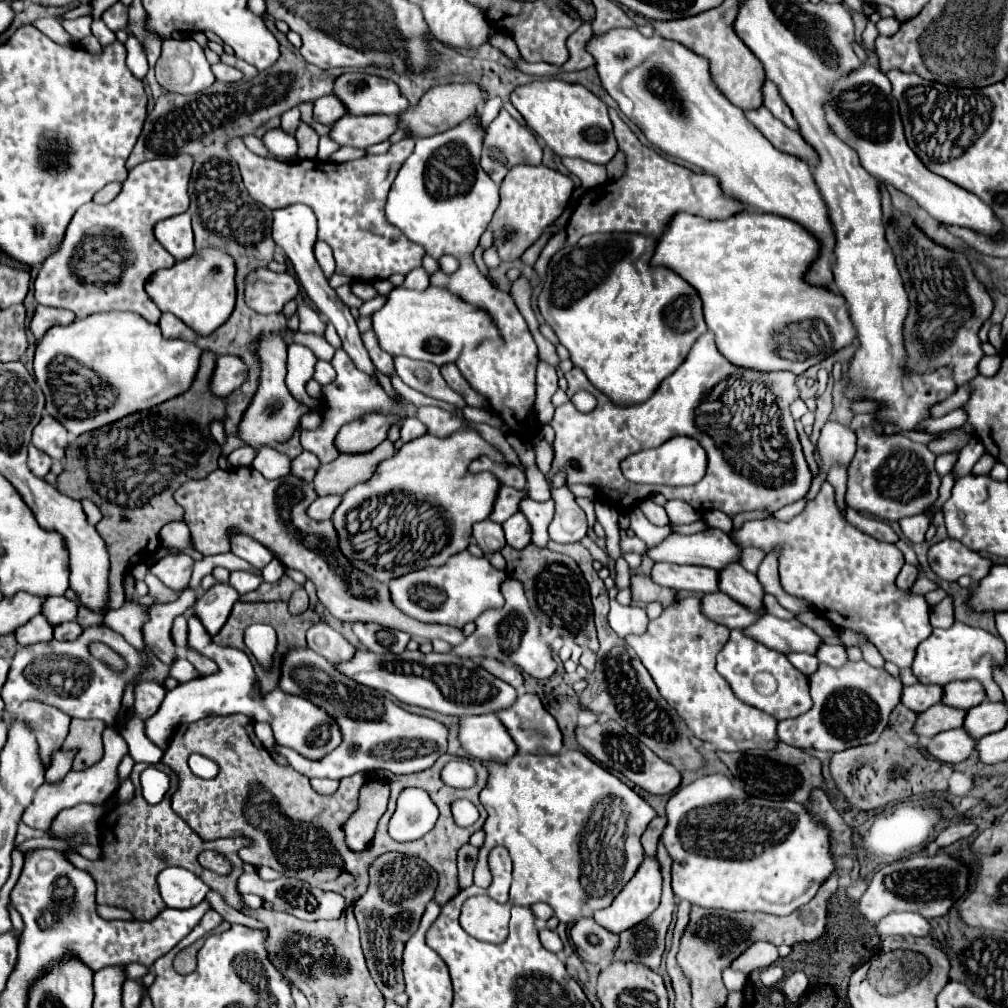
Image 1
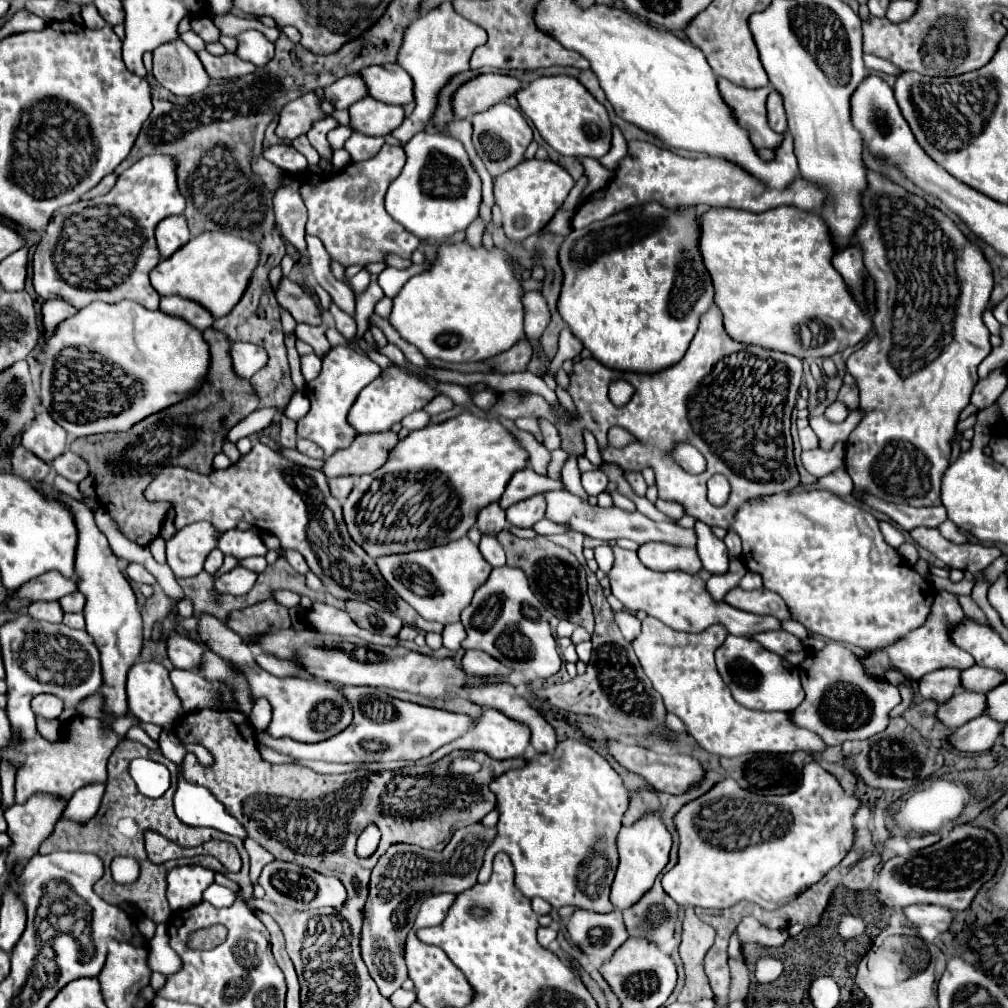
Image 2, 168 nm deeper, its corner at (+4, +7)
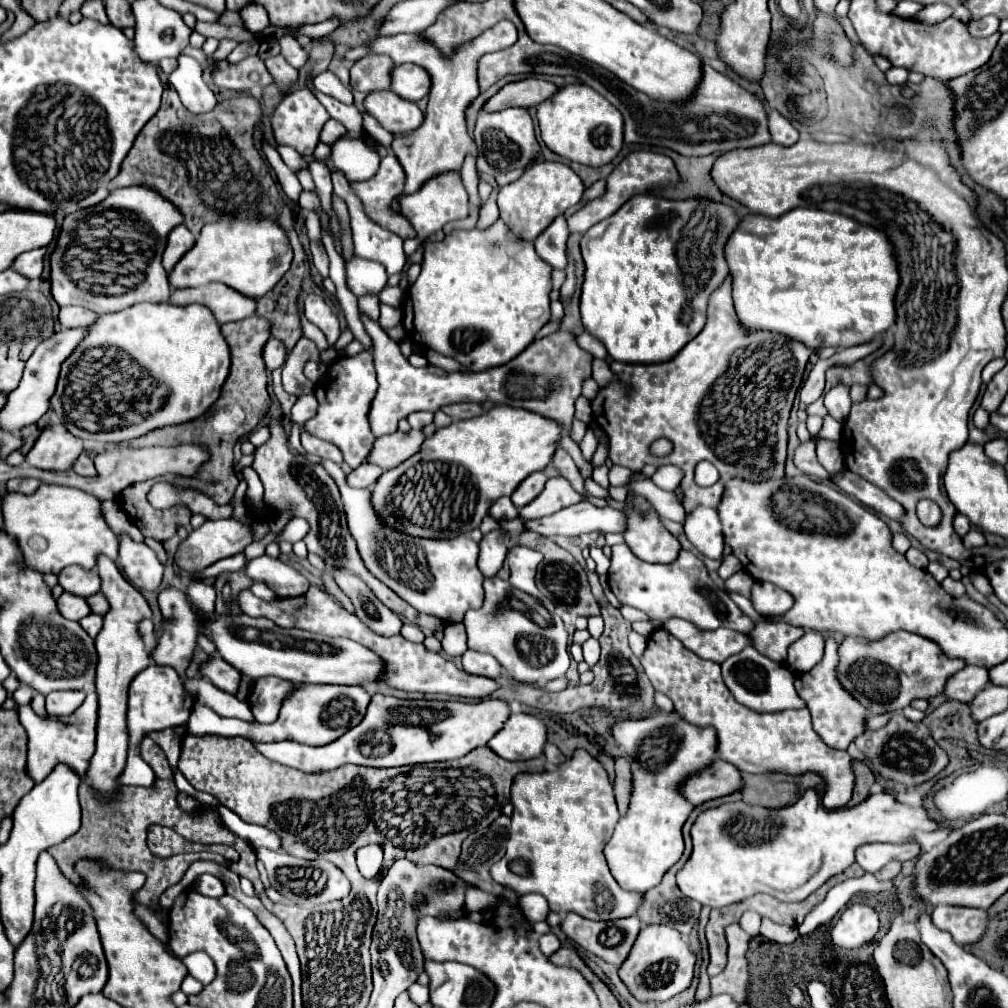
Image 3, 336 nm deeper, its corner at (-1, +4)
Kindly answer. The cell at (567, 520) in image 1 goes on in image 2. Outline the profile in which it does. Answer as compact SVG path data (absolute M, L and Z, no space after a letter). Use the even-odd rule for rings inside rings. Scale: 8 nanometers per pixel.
M548 519L538 521L532 529L534 529L538 535L554 535L554 533L566 533L566 531L568 531L568 527L560 527L560 525L556 525L556 523L548 521Z

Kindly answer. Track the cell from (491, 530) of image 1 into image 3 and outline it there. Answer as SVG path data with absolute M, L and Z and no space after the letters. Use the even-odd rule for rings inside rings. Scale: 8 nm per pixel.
M499 498L499 500L491 506L489 516L491 516L493 520L513 520L513 518L519 516L519 512L517 512L517 508L513 506L513 502L511 502L509 498Z

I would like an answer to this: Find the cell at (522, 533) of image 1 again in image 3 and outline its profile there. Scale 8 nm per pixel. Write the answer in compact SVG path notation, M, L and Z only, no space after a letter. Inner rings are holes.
M559 476L559 478L549 478L545 484L545 490L527 506L523 506L519 510L519 518L521 520L535 520L535 518L543 518L549 516L565 506L571 506L575 502L581 502L581 494L575 492L571 488L571 484Z

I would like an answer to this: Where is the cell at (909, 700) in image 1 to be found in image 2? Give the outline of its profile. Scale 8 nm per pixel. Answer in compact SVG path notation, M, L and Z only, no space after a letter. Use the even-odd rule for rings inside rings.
M954 667L924 675L918 685L918 691L924 695L924 699L936 699L938 703L946 703L956 689L960 689L960 669Z

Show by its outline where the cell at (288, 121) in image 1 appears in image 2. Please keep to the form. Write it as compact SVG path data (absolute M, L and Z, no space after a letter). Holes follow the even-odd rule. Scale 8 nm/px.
M306 93L294 101L290 101L282 111L280 111L280 121L276 127L276 135L280 139L294 141L300 135L306 135L312 127L314 121L324 119L326 113L320 109L320 99L316 93Z

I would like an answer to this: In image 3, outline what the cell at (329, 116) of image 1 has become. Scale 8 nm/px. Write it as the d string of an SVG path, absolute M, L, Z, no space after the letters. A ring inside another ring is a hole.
M377 54L363 56L351 68L353 88L359 92L365 92L365 94L369 94L373 90L389 88L391 68L393 68L393 62L387 56L377 56Z

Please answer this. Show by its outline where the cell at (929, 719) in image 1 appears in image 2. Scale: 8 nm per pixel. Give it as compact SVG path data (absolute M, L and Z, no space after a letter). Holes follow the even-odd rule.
M958 691L952 695L952 699L944 705L940 705L938 719L950 727L958 729L960 725L968 723L970 719L982 715L986 711L986 695L984 693L974 693L974 691Z

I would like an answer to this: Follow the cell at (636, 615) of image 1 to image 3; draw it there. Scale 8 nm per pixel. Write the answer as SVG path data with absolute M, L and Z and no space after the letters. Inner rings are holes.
M631 630L631 632L629 632L629 646L631 646L631 650L633 650L637 656L641 656L643 650L645 650L645 646L647 646L647 638L641 636L641 634L637 634L635 630Z

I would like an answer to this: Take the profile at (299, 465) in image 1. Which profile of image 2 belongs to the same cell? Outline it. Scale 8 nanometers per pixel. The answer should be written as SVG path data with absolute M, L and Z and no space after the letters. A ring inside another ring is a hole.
M298 439L298 447L296 447L300 453L304 455L310 455L310 457L316 457L316 459L322 459L324 457L324 451L320 447L316 447L316 443L308 441L308 439Z

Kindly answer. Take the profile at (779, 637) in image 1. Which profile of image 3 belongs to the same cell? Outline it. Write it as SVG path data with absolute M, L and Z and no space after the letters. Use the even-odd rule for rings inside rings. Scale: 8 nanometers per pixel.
M627 544L613 546L611 568L609 568L609 586L619 602L643 610L651 620L665 624L669 618L683 618L701 626L701 630L717 630L721 626L749 634L755 626L747 614L709 578L703 562L691 552L681 550L679 558L673 564L649 564L639 560Z

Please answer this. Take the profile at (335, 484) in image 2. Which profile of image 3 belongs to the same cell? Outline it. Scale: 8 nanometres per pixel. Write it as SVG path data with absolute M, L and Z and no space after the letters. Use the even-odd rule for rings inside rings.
M361 464L359 468L355 468L355 470L351 470L347 474L347 482L353 488L369 488L369 486L375 484L375 480L381 474L383 474L383 470L379 466L375 466L375 464Z

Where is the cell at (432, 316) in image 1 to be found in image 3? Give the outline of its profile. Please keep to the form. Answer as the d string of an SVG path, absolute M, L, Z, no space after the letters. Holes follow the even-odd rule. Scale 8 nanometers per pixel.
M501 220L487 230L455 230L445 240L425 246L421 274L407 292L403 326L415 344L455 358L473 372L481 372L511 362L533 342L535 334L549 320L549 292L551 268L535 254L533 242L511 234Z

